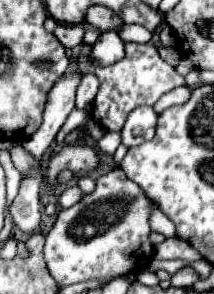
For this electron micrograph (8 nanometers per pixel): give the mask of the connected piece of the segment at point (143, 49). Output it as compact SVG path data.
M125 42L125 56L109 66L99 66L97 62L93 62L91 46L83 44L81 54L77 58L77 70L81 70L81 74L95 74L101 82L97 98L93 102L91 118L97 124L101 124L103 128L117 130L117 132L123 128L131 110L135 110L137 106L143 106L143 104L153 106L165 92L169 92L177 86L185 86L185 78L181 74L177 74L175 68L169 66L165 60L161 60L157 48L151 44Z

